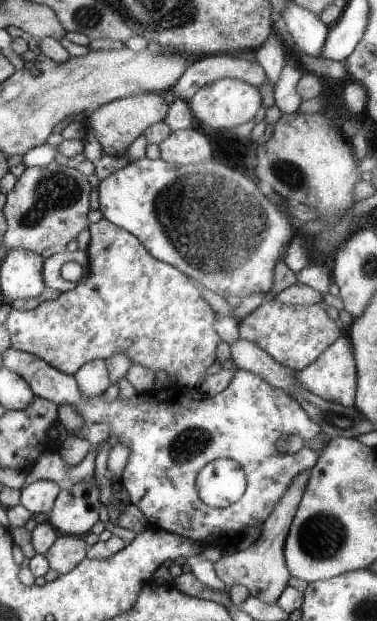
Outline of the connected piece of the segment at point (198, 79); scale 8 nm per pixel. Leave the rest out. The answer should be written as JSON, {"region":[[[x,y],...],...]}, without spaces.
{"region":[[[232,54],[223,57],[213,55],[195,60],[181,78],[170,87],[172,98],[188,100],[199,86],[219,78],[235,78],[259,88],[265,74],[257,62],[251,62]]]}

